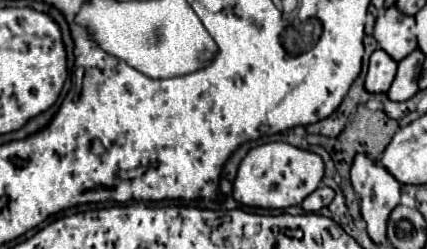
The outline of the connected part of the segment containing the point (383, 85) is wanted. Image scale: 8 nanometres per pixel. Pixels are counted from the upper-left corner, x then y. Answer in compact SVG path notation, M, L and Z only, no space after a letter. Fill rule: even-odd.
M383 49L373 51L369 61L369 71L365 77L365 89L369 93L387 93L397 73L397 61L389 57Z

